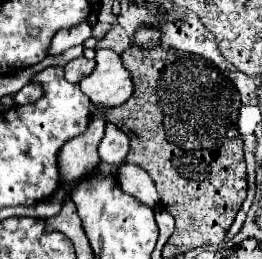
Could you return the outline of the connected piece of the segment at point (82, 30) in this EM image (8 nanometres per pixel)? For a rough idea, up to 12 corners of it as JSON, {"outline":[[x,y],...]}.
{"outline":[[88,22],[60,30],[50,46],[50,56],[90,38]]}

